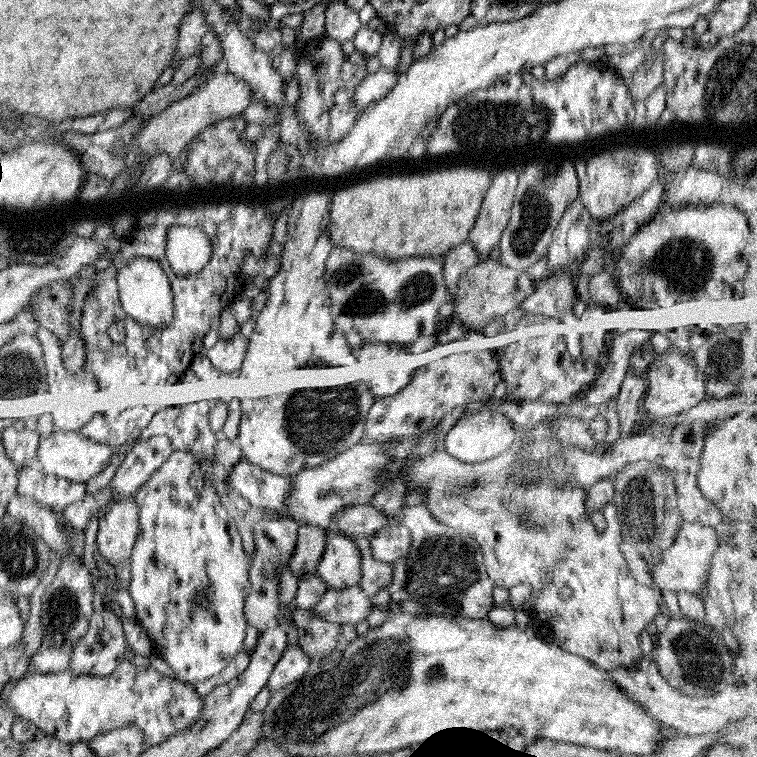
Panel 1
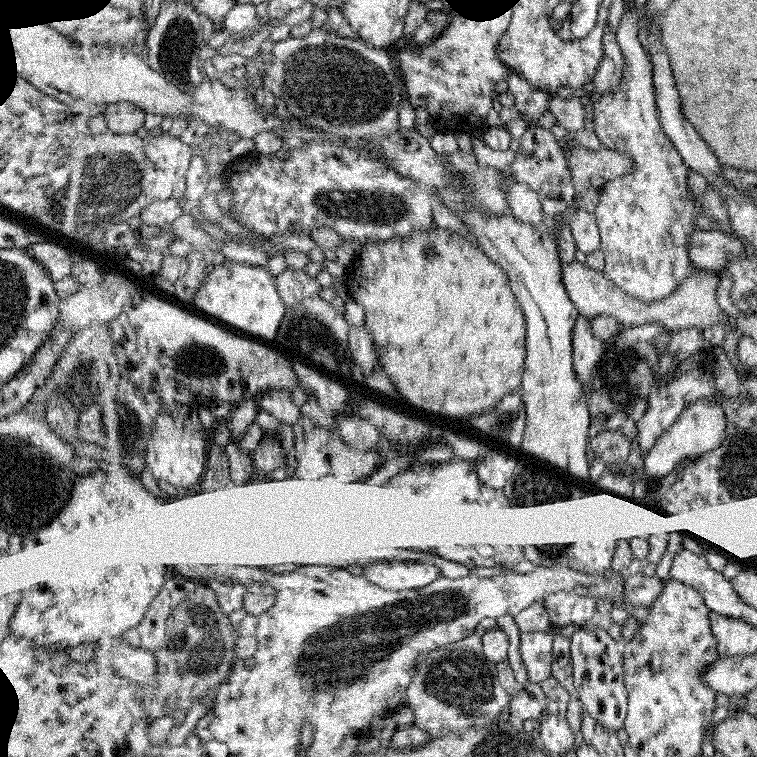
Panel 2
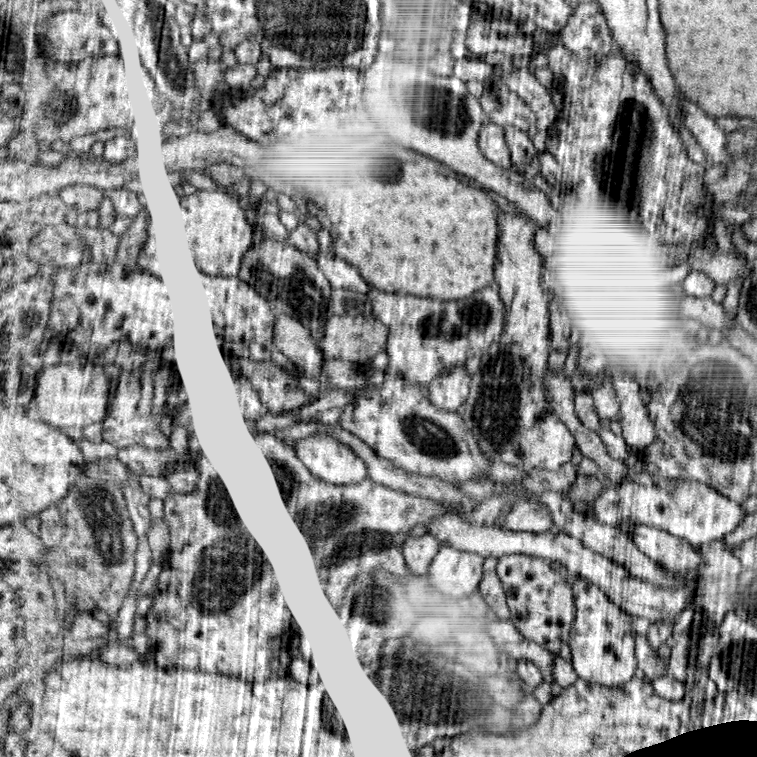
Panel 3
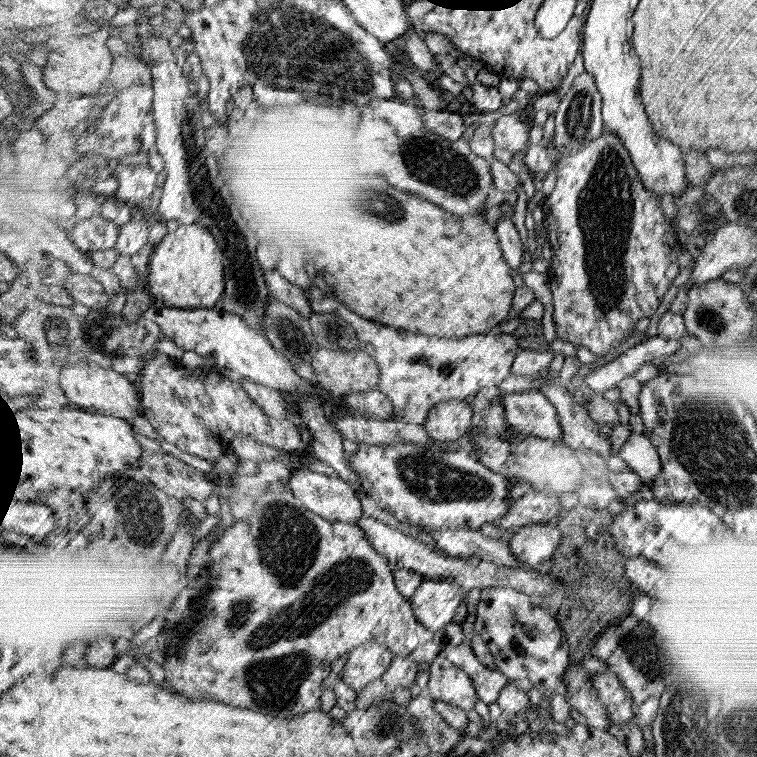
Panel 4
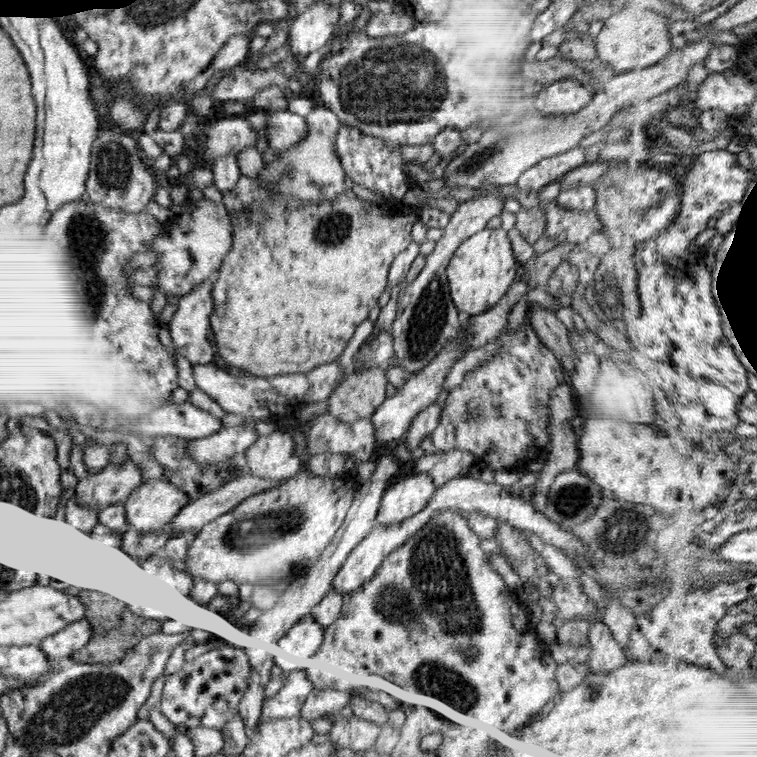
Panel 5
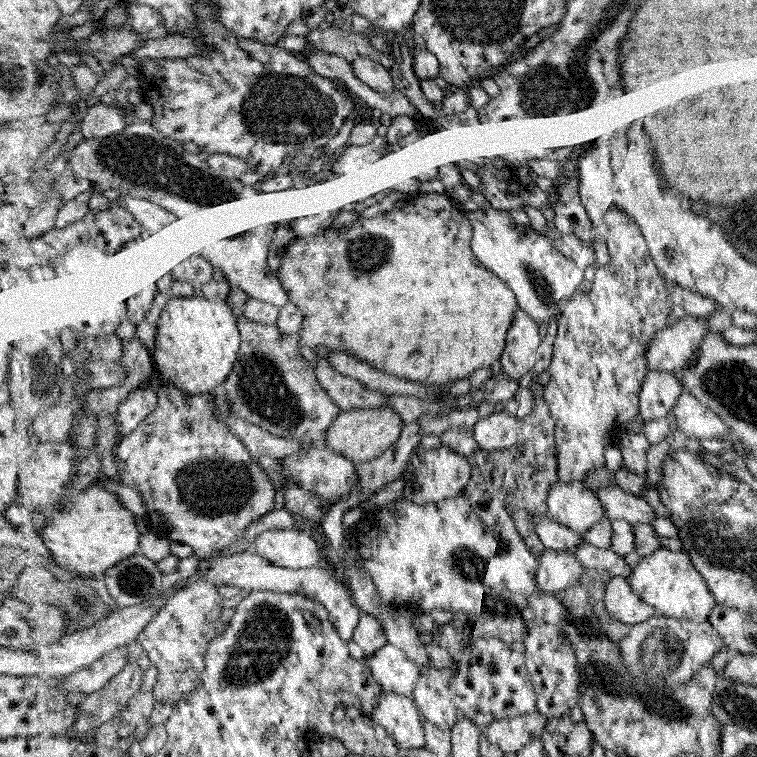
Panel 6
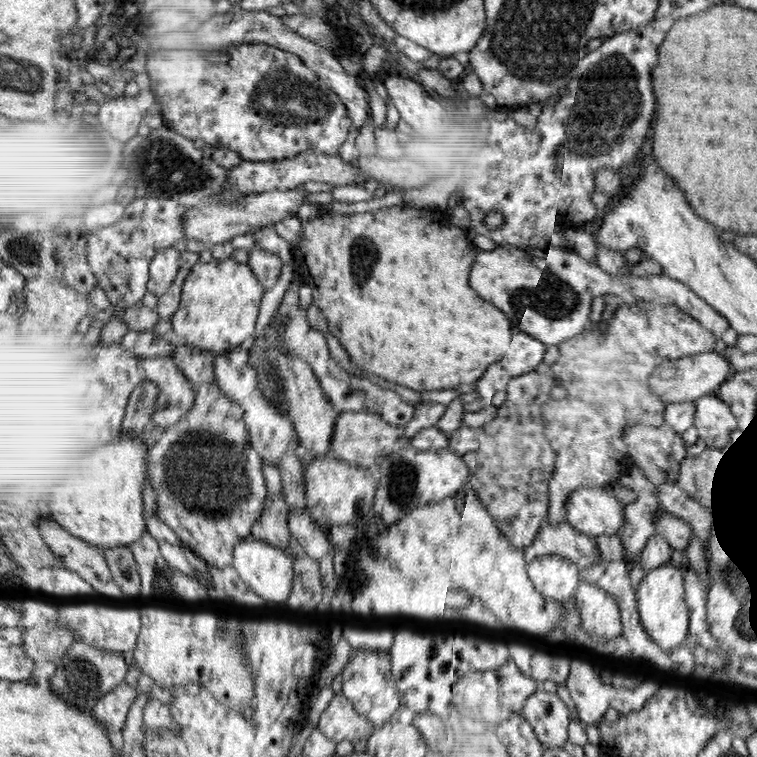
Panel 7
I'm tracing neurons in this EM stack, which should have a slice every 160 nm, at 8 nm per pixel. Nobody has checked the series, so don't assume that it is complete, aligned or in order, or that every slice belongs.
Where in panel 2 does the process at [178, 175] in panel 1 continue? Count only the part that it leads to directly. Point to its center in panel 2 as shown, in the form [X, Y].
[711, 250]

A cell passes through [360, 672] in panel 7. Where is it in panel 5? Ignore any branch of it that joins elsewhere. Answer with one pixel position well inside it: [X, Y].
[287, 702]

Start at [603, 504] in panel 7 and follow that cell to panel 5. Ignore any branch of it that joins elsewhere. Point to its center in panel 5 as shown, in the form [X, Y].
[153, 504]

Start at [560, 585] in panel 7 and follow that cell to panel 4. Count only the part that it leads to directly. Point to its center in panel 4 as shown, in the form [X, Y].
[533, 544]

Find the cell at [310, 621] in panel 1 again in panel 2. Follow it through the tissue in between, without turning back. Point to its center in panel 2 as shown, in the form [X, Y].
[555, 733]

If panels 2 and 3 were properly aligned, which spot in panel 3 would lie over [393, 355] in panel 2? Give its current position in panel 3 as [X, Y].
[356, 259]

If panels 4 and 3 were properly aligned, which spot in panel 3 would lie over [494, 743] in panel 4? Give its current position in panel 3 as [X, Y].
[518, 706]

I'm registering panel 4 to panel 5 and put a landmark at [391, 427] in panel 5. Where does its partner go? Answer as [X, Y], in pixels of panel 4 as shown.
[322, 409]

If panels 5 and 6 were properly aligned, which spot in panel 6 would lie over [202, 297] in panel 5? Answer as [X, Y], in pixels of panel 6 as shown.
[512, 299]

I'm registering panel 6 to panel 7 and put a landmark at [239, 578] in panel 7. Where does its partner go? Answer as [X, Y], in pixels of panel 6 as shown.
[253, 557]

